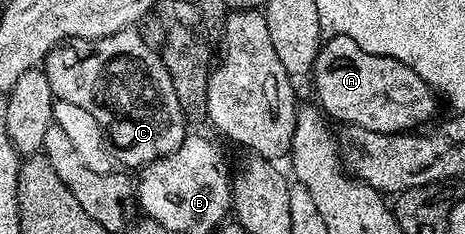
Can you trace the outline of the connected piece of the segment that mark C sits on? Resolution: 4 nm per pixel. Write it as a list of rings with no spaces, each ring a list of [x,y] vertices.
[[[128,28],[121,32],[113,32],[113,36],[94,39],[90,43],[91,50],[84,54],[75,54],[74,45],[63,44],[51,51],[42,63],[41,69],[47,75],[49,88],[56,99],[69,104],[81,104],[85,112],[91,113],[97,124],[101,124],[103,133],[113,151],[113,158],[120,167],[142,168],[161,156],[169,156],[169,152],[177,152],[177,148],[189,133],[189,123],[181,112],[181,104],[177,104],[177,92],[173,92],[173,80],[169,80],[169,72],[165,68],[162,57],[138,34],[138,29]]]

